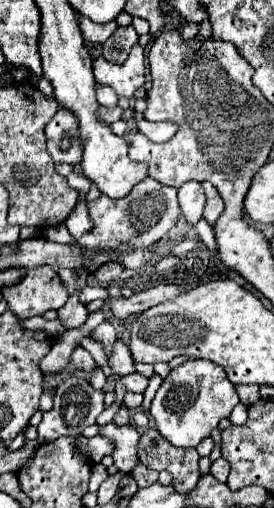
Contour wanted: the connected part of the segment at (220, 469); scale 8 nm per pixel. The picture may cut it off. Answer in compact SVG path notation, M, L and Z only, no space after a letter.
M218 458L218 460L212 462L212 466L210 466L210 474L214 474L220 482L226 482L228 472L230 472L230 464L224 462L224 458Z

